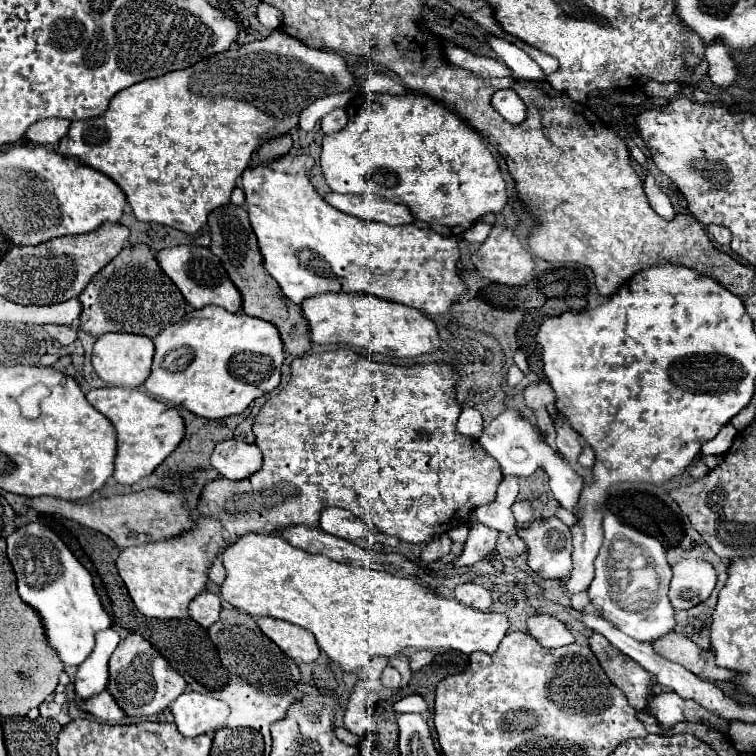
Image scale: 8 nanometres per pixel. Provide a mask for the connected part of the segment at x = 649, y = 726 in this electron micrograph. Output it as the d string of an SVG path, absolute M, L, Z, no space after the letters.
M640 711L638 715L640 715L640 721L644 723L644 727L646 727L648 733L660 733L660 725L658 725L656 717L652 717L648 711Z

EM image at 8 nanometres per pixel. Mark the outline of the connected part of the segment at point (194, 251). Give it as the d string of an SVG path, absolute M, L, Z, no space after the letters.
M178 245L158 251L156 255L162 271L174 281L174 285L180 289L184 299L194 307L202 309L206 305L218 305L224 307L230 313L238 313L242 309L242 297L236 285L230 281L228 273L222 269L220 259L206 247L196 245Z

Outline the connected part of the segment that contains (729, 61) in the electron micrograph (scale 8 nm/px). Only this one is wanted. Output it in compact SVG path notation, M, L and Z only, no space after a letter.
M720 41L708 45L706 61L708 61L708 71L706 73L708 73L712 83L716 83L720 87L728 87L736 81L736 77L738 77L736 61L728 53L728 49L724 49L724 45Z

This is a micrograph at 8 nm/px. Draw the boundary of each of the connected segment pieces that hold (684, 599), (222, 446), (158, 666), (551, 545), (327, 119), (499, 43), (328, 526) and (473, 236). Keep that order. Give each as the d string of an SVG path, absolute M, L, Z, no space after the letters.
M682 559L672 567L670 603L674 609L690 609L708 599L716 587L716 571L704 559Z
M222 441L212 453L212 467L226 479L240 481L250 477L262 467L262 453L258 445L248 445L244 441Z
M128 635L110 655L108 661L108 685L106 691L114 697L126 717L148 717L166 709L186 689L186 681L152 649L140 635Z
M538 519L520 529L528 545L528 565L546 579L562 579L572 571L572 533L558 519Z
M338 107L338 109L330 111L328 115L324 115L324 119L322 119L322 131L324 133L336 133L336 131L344 129L346 123L348 123L348 115L346 115L344 109Z
M488 37L488 45L508 65L514 79L540 81L540 79L546 77L544 71L538 67L538 63L528 59L528 55L522 49L518 49L516 45L512 45L512 43L504 41L504 39L498 39L498 37Z
M326 507L320 513L320 529L342 537L346 541L354 541L354 539L364 539L368 535L368 527L354 517L350 511L344 511L340 507Z
M478 221L478 223L474 223L474 225L464 233L464 239L470 241L470 243L482 243L482 241L488 237L490 229L492 229L492 225Z

